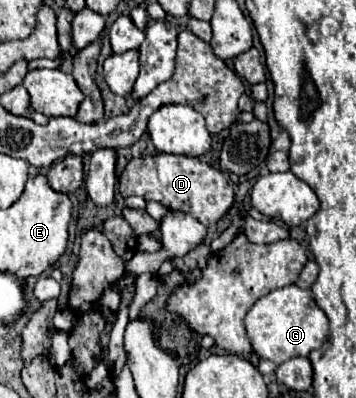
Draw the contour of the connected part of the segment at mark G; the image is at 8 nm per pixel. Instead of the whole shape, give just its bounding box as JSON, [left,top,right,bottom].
[244,284,328,364]

